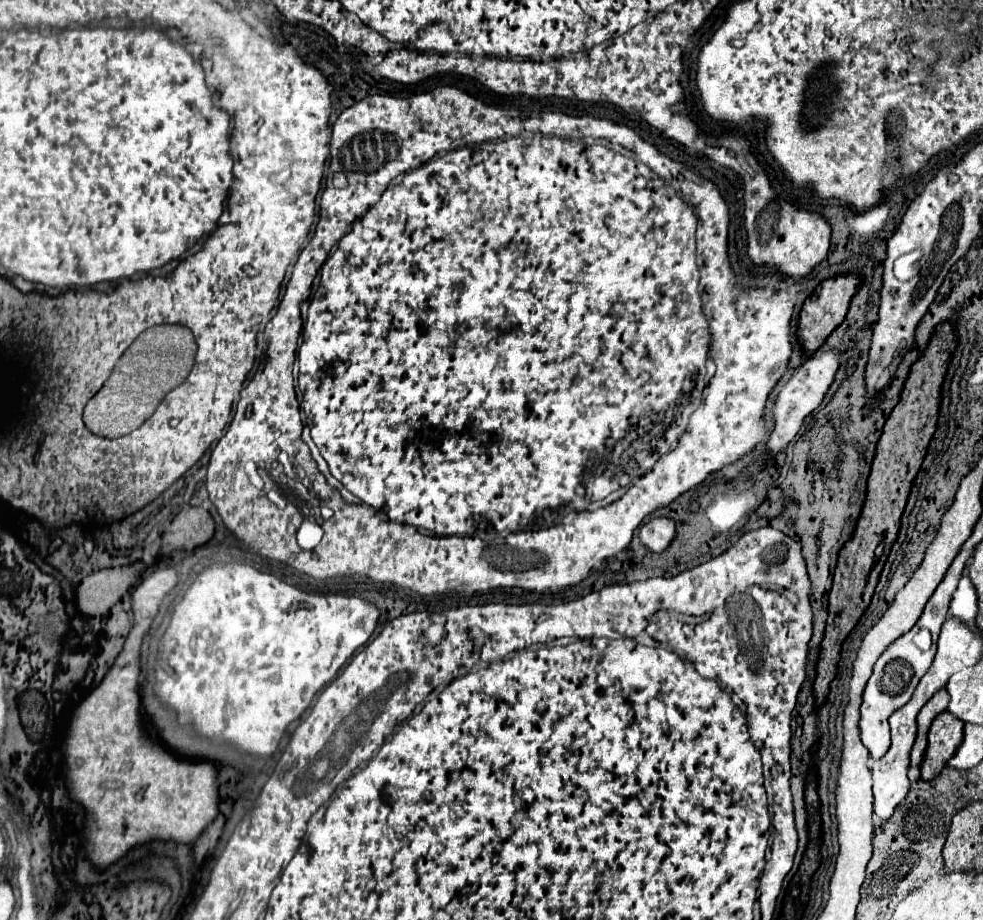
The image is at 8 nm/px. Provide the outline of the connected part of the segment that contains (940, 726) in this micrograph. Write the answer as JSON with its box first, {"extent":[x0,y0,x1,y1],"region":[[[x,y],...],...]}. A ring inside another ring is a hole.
{"extent":[921,711,965,781],"region":[[[943,711],[935,717],[929,729],[929,745],[925,751],[925,759],[921,763],[921,779],[929,781],[947,765],[963,739],[965,723]]]}

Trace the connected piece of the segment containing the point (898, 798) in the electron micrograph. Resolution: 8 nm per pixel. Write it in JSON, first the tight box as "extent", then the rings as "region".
{"extent":[873,689,935,823],"region":[[[915,689],[913,697],[907,701],[907,705],[903,705],[901,709],[897,709],[891,717],[889,717],[889,725],[891,725],[891,749],[885,753],[883,759],[875,761],[873,765],[873,795],[875,795],[875,817],[879,823],[887,821],[893,813],[893,809],[905,799],[907,791],[909,791],[909,757],[911,757],[911,747],[915,743],[915,735],[917,735],[917,713],[919,709],[933,697],[935,691],[925,691],[925,689]]]}

